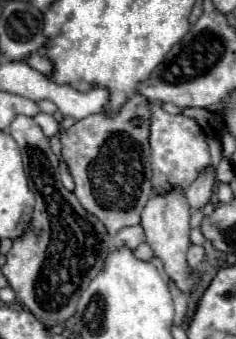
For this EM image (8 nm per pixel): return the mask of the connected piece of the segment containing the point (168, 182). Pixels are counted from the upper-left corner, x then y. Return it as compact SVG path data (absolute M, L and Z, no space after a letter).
M153 101L151 111L153 115L151 115L149 143L151 143L151 161L153 161L153 191L165 193L171 189L171 185L179 185L181 189L187 189L187 185L195 181L199 171L211 163L205 133L193 117L167 113L161 101Z

